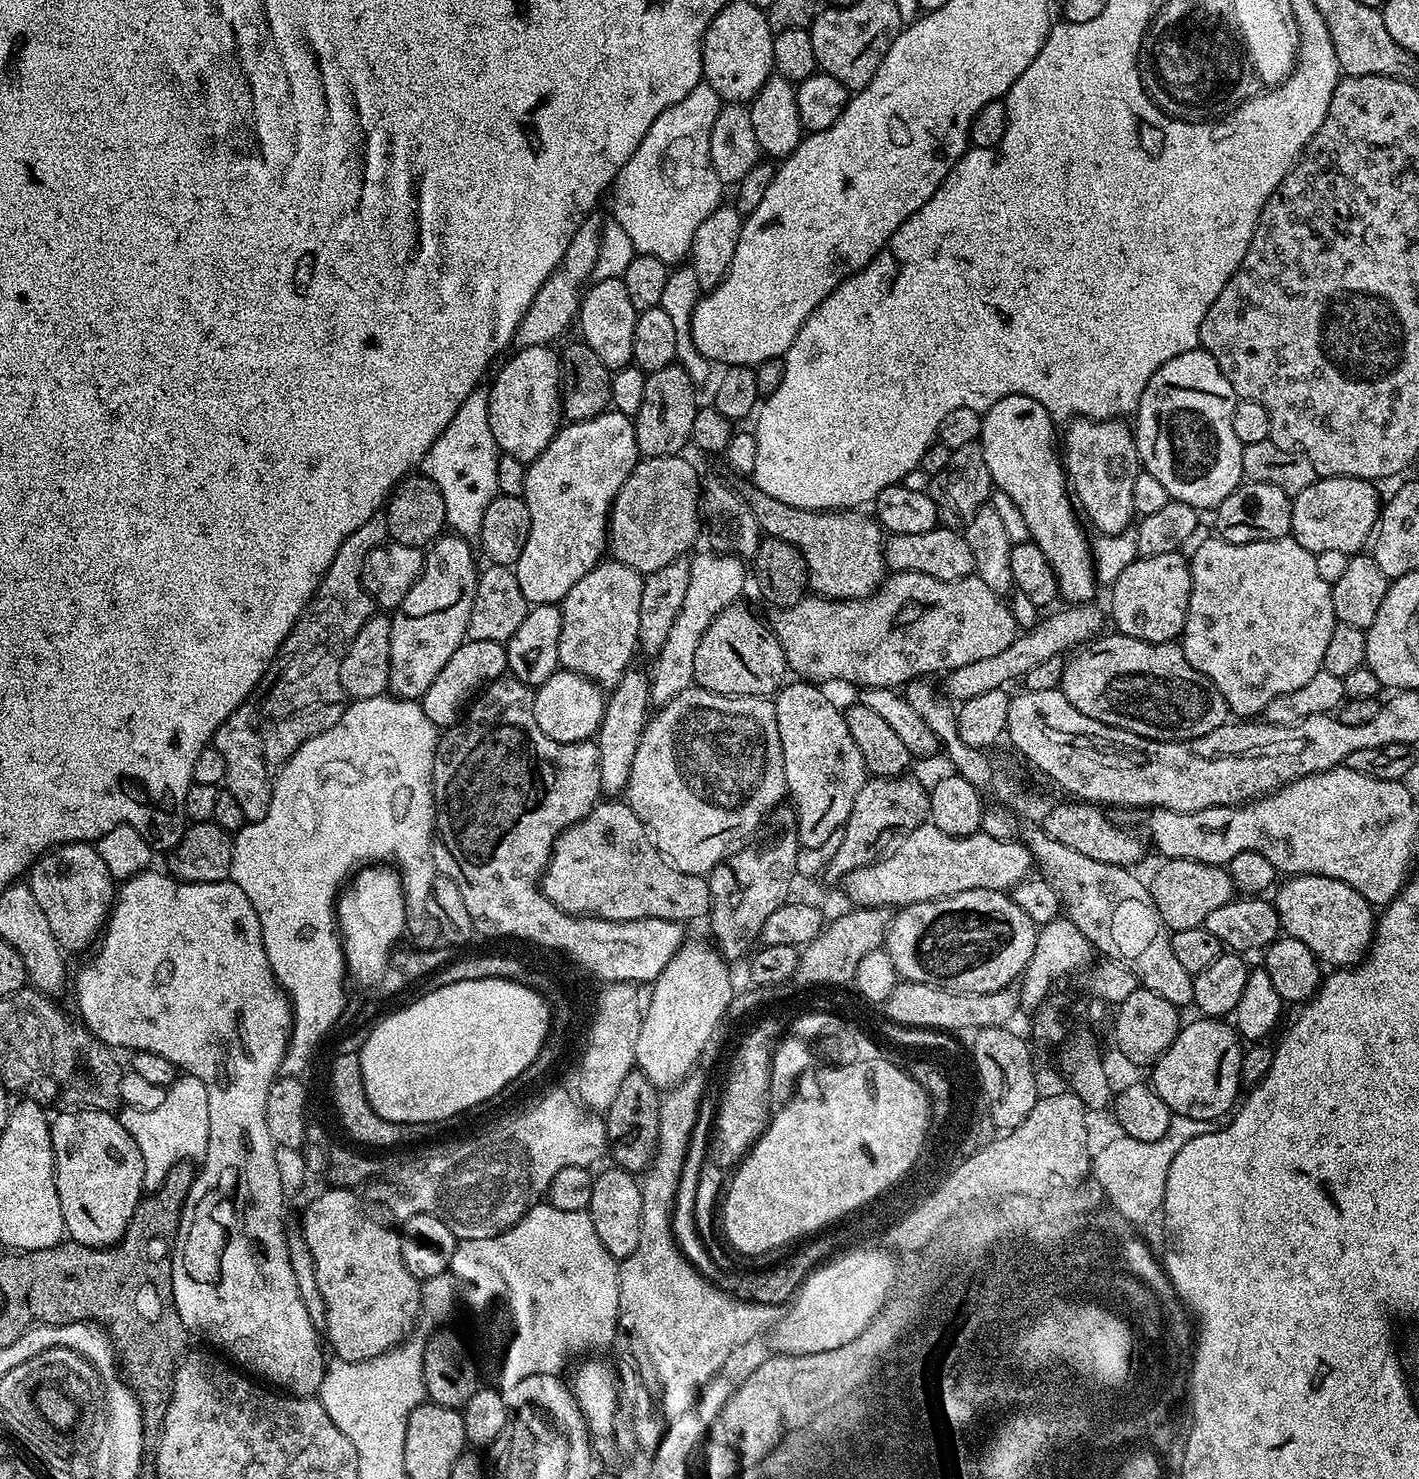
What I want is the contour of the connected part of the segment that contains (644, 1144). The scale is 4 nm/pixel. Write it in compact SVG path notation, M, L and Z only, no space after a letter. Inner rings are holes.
M634 1068L626 1075L617 1097L605 1112L604 1121L610 1143L610 1154L615 1158L613 1161L625 1171L643 1171L655 1157L661 1099L656 1085L646 1078L644 1072Z

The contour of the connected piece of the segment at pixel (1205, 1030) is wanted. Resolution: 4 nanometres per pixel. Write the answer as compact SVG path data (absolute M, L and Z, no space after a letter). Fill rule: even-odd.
M1196 1018L1193 1024L1181 1027L1172 1045L1151 1065L1150 1087L1175 1115L1219 1121L1219 1116L1227 1117L1237 1103L1240 1063L1244 1060L1240 1047L1242 1041L1231 1023L1220 1018Z

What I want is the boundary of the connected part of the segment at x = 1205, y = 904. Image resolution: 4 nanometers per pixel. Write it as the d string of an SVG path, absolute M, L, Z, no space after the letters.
M1165 859L1163 863L1150 879L1150 887L1154 906L1158 906L1162 922L1172 932L1203 926L1206 918L1210 918L1218 906L1226 906L1234 899L1232 879L1227 867L1193 860Z

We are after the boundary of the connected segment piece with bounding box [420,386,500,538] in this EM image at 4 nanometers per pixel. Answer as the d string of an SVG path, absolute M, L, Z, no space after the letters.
M477 386L458 408L450 425L435 440L434 446L425 454L421 473L431 478L438 486L446 504L449 529L465 538L477 537L481 530L482 517L497 490L497 458L500 455L489 422L490 390Z

